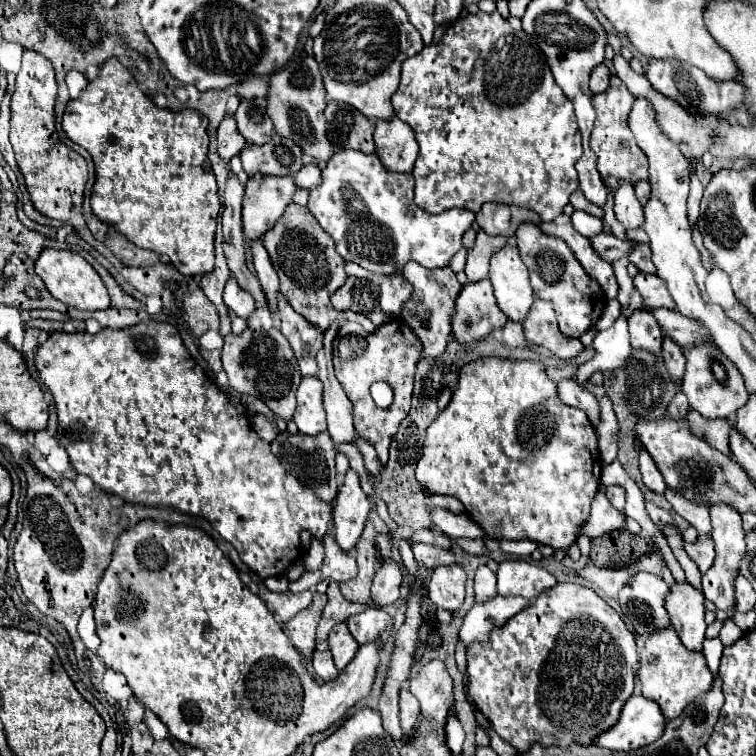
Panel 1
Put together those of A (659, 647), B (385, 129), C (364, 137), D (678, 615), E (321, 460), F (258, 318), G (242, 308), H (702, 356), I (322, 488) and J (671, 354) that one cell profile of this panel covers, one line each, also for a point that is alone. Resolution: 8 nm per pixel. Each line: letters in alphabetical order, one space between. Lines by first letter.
A
B
C
D
E I
F
G
H
J

